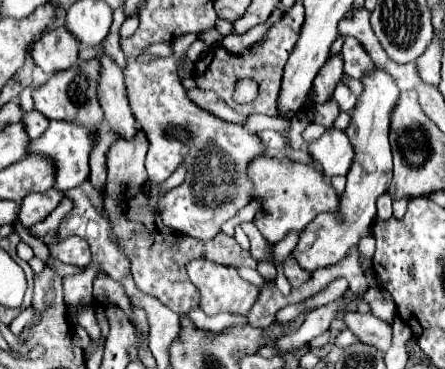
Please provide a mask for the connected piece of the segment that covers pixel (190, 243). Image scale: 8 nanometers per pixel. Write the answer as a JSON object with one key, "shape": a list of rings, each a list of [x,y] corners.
{"shape":[[[139,129],[133,139],[119,139],[107,153],[107,171],[109,179],[105,185],[105,199],[107,199],[107,213],[113,223],[113,237],[123,247],[127,257],[131,259],[131,273],[137,287],[143,293],[157,297],[169,309],[177,309],[179,313],[189,313],[191,309],[199,309],[199,291],[189,281],[185,265],[191,259],[217,259],[223,265],[237,265],[237,267],[257,267],[257,261],[251,257],[249,251],[241,249],[235,237],[225,233],[217,233],[209,241],[201,241],[183,233],[177,233],[169,227],[163,227],[159,221],[159,213],[147,207],[147,197],[141,193],[147,185],[147,171],[145,171],[145,153],[147,153],[147,139],[145,133]]]}

